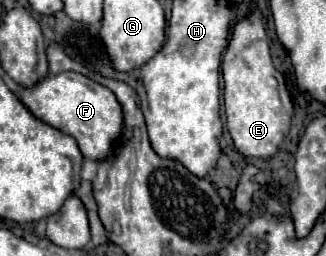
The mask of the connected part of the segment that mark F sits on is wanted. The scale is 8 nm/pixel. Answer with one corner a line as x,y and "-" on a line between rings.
78,72
46,76
34,88
22,88
18,96
36,118
72,136
78,142
84,160
96,162
100,156
108,156
112,144
116,144
116,136
120,136
120,116
124,116
124,112
120,112
120,102
108,88

